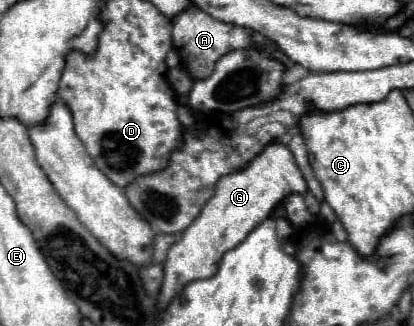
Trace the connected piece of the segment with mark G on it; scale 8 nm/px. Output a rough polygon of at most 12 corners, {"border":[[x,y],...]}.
{"border":[[288,144],[220,178],[168,250],[160,306],[306,180]]}

